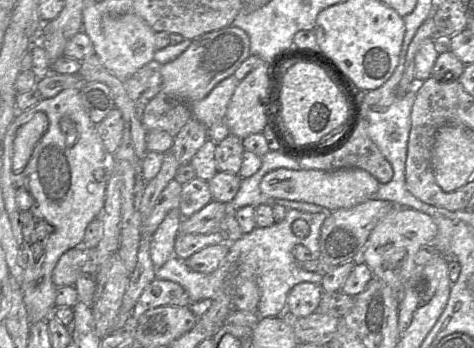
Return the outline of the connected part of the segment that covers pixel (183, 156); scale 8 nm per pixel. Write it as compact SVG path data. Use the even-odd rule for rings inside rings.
M191 117L174 138L171 152L179 165L190 164L191 159L208 139L208 129Z

